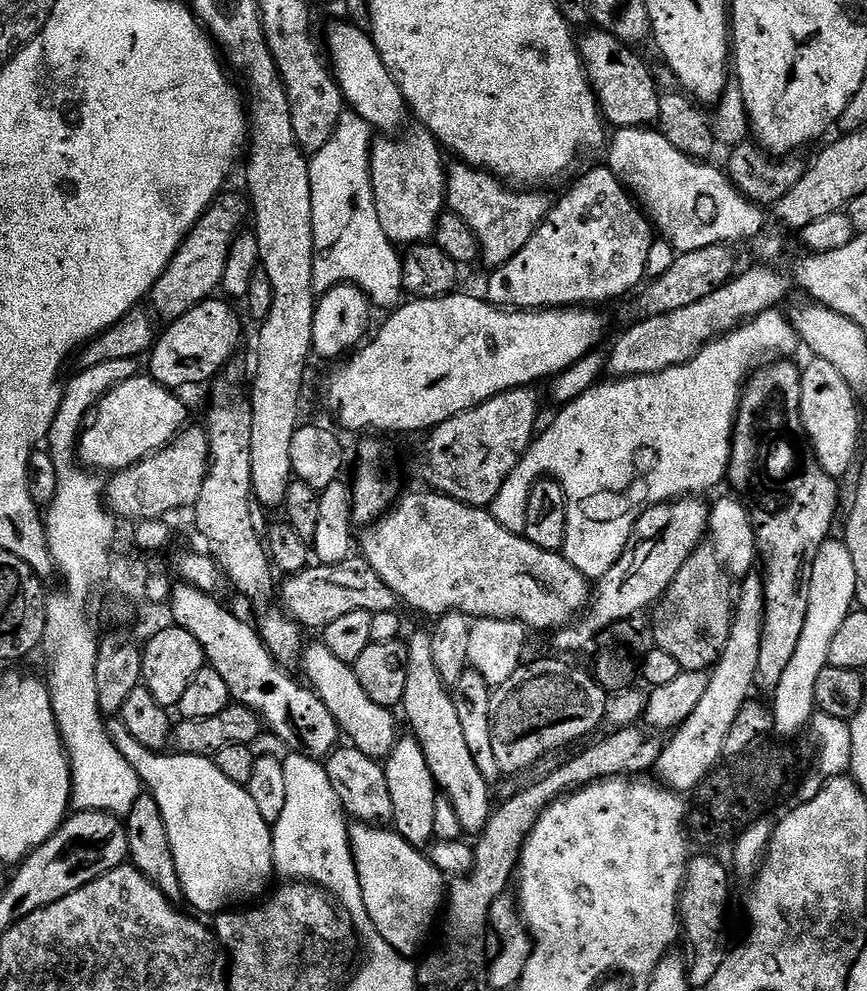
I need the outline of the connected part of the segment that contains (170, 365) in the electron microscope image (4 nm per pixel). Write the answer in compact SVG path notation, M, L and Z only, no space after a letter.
M209 298L194 306L194 310L186 310L186 314L171 321L165 327L168 329L165 332L163 329L157 335L147 357L148 364L146 360L146 368L152 379L158 381L163 388L173 390L215 381L235 357L232 355L240 344L240 320L231 306L227 299Z

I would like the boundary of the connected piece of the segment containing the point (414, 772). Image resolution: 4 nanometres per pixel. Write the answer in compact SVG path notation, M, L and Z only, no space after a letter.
M411 734L401 735L392 753L383 761L386 782L390 789L390 802L394 806L391 827L410 846L424 850L434 840L434 802L438 789L434 782L434 774L430 774L430 766L426 762L426 754L422 754L422 746Z

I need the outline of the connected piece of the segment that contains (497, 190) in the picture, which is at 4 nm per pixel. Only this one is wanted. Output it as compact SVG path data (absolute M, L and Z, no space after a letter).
M456 162L447 169L448 190L446 193L447 207L474 234L480 243L479 259L488 263L489 269L500 268L514 254L530 242L530 238L538 230L538 226L548 216L550 200L540 190L517 190L505 181L495 177L491 172L482 172L469 164Z

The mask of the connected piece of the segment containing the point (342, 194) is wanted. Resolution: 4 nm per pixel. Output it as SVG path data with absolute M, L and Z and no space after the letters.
M345 110L342 118L338 118L338 126L334 126L334 134L330 134L330 142L326 142L326 146L322 146L322 150L315 152L309 159L314 222L314 286L317 293L323 294L339 284L353 284L355 288L364 291L373 309L395 310L400 307L405 295L404 265L397 245L386 238L386 230L382 230L382 222L378 222L378 210L374 206L370 178L373 139L373 128L357 112Z

